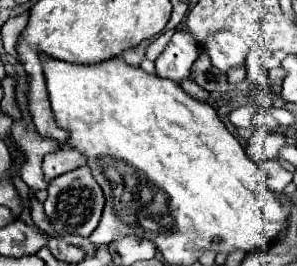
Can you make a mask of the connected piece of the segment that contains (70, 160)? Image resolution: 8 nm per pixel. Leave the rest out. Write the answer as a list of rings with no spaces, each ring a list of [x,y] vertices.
[[[75,147],[59,149],[55,153],[45,155],[43,159],[43,173],[47,179],[55,179],[67,171],[73,171],[77,167],[87,165],[87,157],[83,157]]]

